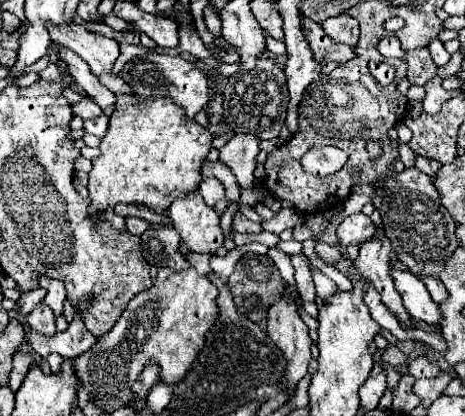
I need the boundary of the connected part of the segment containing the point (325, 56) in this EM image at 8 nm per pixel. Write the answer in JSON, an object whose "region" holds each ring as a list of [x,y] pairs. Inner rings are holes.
{"region":[[[303,18],[303,30],[307,32],[307,40],[311,44],[311,52],[315,54],[315,60],[319,60],[321,64],[323,62],[337,62],[337,64],[345,64],[347,60],[353,60],[355,58],[355,50],[347,44],[339,44],[339,42],[333,42],[319,24],[315,24],[313,20],[307,20]]]}

